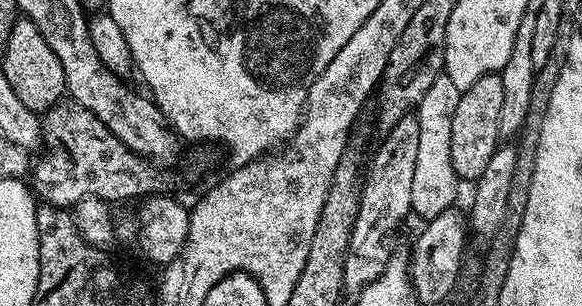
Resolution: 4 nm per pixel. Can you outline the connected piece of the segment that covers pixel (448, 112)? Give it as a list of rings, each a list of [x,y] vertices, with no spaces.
[[[440,73],[422,93],[414,111],[419,124],[419,150],[416,151],[415,174],[412,175],[411,210],[425,222],[457,204],[460,178],[456,159],[452,155],[452,122],[461,98],[462,92],[456,87],[456,83],[445,73]]]

